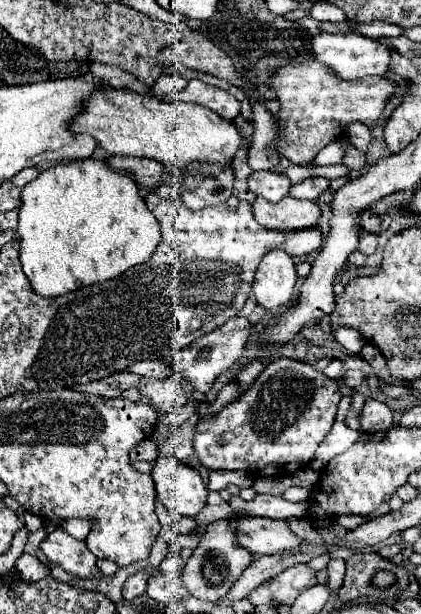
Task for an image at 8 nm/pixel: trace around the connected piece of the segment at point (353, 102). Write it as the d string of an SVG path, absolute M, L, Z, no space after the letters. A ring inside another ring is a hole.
M317 60L283 64L271 76L269 88L275 90L275 98L281 106L279 128L283 128L283 138L275 140L275 146L279 148L279 168L282 168L282 172L296 164L311 164L317 150L345 136L351 122L363 122L371 126L383 112L389 96L395 92L395 84L387 78L367 76L359 80L341 80Z

